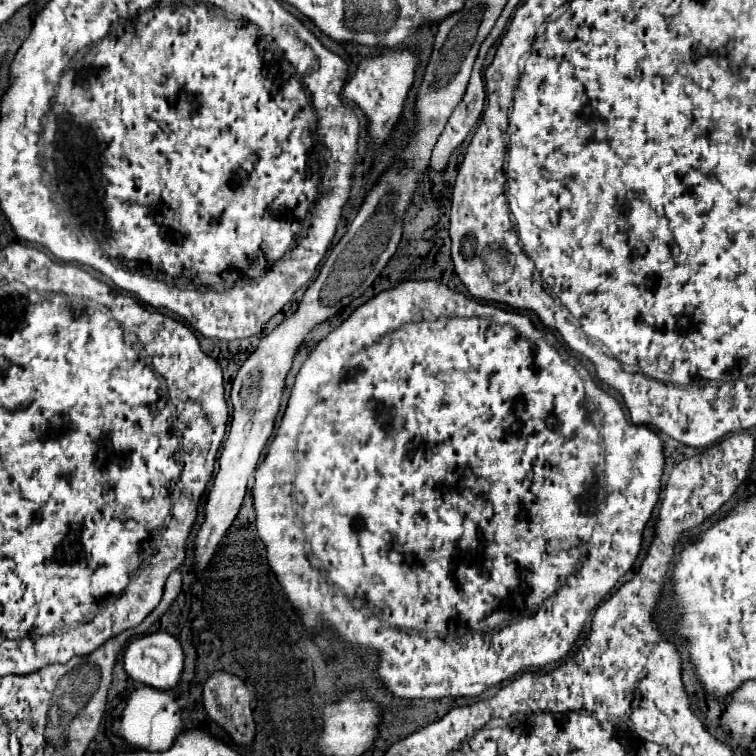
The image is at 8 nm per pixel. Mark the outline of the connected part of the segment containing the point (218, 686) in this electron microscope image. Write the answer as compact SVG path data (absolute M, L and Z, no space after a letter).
M214 671L204 683L204 709L212 721L216 721L238 745L250 745L254 739L254 719L250 709L250 693L248 687L236 677L226 671Z

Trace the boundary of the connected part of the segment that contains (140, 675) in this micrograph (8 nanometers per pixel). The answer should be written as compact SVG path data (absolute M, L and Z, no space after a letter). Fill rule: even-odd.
M150 633L134 639L124 653L124 669L126 673L144 685L150 685L160 691L172 691L180 683L180 675L184 671L184 649L176 637L170 633Z

